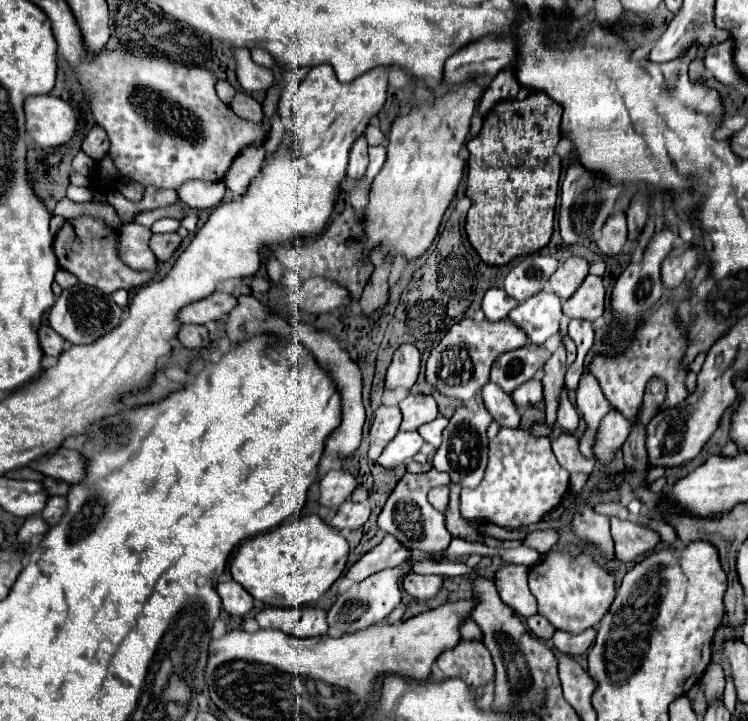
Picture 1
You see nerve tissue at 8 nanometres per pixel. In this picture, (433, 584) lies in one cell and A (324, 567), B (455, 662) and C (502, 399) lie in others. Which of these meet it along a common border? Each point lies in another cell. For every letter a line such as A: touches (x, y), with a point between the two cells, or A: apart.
A: apart
B: apart
C: apart

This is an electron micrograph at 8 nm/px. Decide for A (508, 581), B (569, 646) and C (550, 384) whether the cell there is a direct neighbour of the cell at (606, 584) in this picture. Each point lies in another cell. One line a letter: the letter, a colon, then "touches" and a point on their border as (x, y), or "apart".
A: touches (530, 590)
B: touches (575, 633)
C: apart

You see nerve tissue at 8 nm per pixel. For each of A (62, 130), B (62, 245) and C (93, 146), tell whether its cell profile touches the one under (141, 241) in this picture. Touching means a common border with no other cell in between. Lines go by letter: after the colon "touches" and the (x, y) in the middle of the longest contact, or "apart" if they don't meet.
A: apart
B: touches (124, 262)
C: apart

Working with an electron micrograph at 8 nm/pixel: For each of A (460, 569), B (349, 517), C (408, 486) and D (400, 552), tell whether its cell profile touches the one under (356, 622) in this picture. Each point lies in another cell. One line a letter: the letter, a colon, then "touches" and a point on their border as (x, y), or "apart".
A: touches (423, 561)
B: apart
C: touches (425, 551)
D: touches (383, 569)

